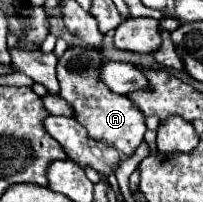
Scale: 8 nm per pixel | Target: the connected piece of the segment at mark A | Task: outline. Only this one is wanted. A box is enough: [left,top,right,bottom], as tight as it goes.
[56,47,146,155]

